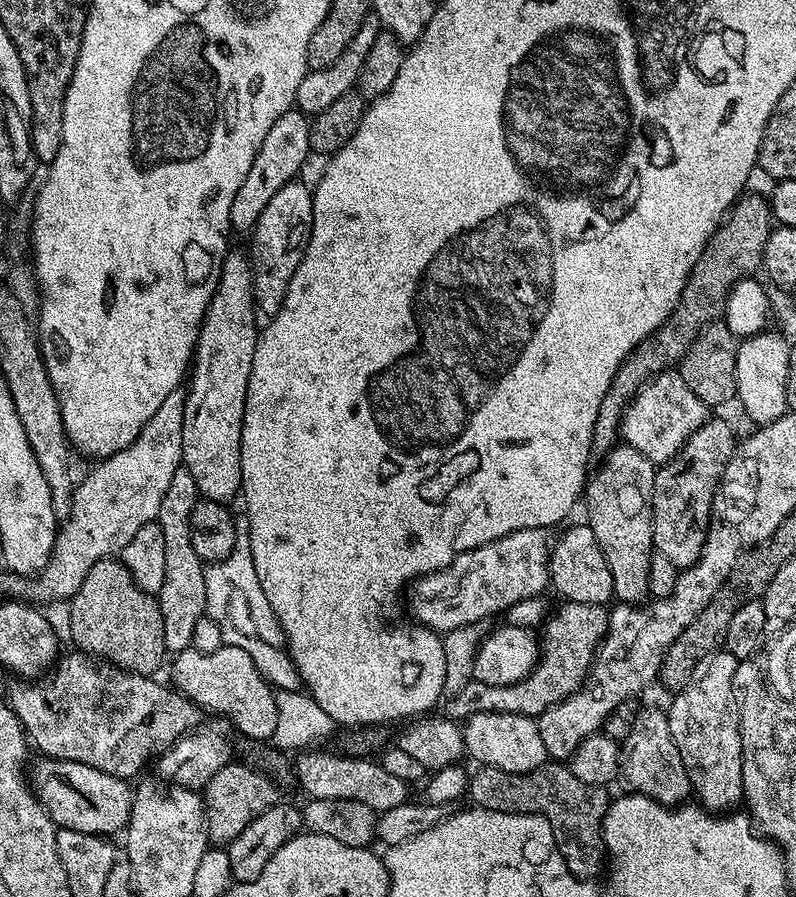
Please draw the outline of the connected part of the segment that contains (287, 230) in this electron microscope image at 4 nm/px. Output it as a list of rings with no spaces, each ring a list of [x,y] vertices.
[[[293,182],[282,186],[266,210],[258,218],[255,228],[250,233],[252,239],[252,301],[265,317],[271,318],[282,310],[286,302],[286,290],[290,290],[290,278],[294,278],[294,270],[298,270],[301,258],[304,257],[304,245],[308,233],[312,230],[313,189],[301,182]]]

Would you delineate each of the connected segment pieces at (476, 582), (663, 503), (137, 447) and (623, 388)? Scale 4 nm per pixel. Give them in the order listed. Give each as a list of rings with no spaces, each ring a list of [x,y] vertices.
[[[523,528],[522,530],[514,530],[510,534],[506,534],[502,538],[497,540],[491,540],[486,542],[482,546],[477,548],[471,548],[465,552],[458,552],[454,559],[447,564],[445,568],[440,568],[436,572],[428,572],[425,576],[419,577],[411,581],[410,587],[407,589],[408,592],[408,608],[412,611],[412,616],[417,625],[431,628],[433,632],[437,634],[443,634],[445,632],[452,632],[456,628],[467,628],[469,626],[479,625],[481,622],[479,620],[484,620],[487,616],[492,616],[495,612],[498,614],[503,613],[505,609],[509,608],[514,602],[522,602],[526,598],[531,596],[541,595],[549,587],[550,581],[548,578],[548,556],[550,553],[550,536],[548,540],[548,535],[550,535],[549,529],[547,528]]]
[[[709,418],[690,434],[690,438],[680,447],[680,452],[666,464],[656,469],[654,490],[652,491],[652,547],[659,555],[665,556],[683,570],[700,557],[708,517],[712,514],[712,496],[716,485],[724,475],[724,464],[712,464],[712,444],[737,443],[731,423]]]
[[[180,390],[166,394],[166,402],[158,406],[138,438],[114,455],[103,457],[97,463],[100,465],[75,485],[68,519],[59,525],[50,562],[35,581],[42,595],[64,601],[75,596],[94,562],[115,557],[140,527],[159,517],[170,478],[182,466],[184,397]]]
[[[744,194],[732,205],[726,219],[708,239],[698,262],[694,262],[676,308],[666,318],[666,322],[662,322],[662,326],[650,333],[618,366],[594,422],[592,443],[597,453],[607,454],[617,447],[622,436],[620,419],[637,390],[658,373],[675,369],[701,330],[725,315],[728,296],[735,284],[748,277],[755,277],[756,271],[761,271],[766,238],[772,233],[773,227],[772,206],[765,197]]]

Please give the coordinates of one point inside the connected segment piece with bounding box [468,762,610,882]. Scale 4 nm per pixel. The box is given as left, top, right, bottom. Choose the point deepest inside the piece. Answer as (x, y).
(575, 809)

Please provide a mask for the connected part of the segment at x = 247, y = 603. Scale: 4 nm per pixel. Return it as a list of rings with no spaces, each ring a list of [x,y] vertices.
[[[247,519],[235,521],[236,541],[229,556],[216,563],[209,563],[204,570],[206,578],[206,616],[216,623],[224,644],[233,644],[246,650],[253,659],[256,670],[260,671],[269,685],[276,690],[297,691],[302,681],[292,654],[284,639],[284,630],[280,620],[274,614],[262,586],[258,582],[258,574],[254,570],[254,558],[250,546]]]

